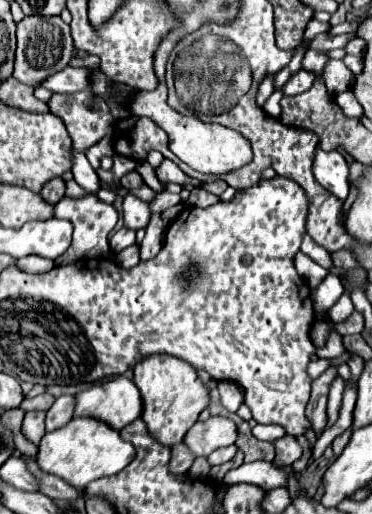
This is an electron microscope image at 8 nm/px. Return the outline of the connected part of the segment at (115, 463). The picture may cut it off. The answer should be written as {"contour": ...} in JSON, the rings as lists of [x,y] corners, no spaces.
{"contour":[[[81,416],[81,418],[73,418],[69,424],[53,432],[47,432],[43,436],[39,444],[37,464],[43,472],[55,474],[65,482],[69,482],[71,486],[83,490],[93,480],[121,472],[133,458],[135,458],[135,448],[129,442],[121,440],[117,430],[113,430],[109,424],[97,418]]]}

